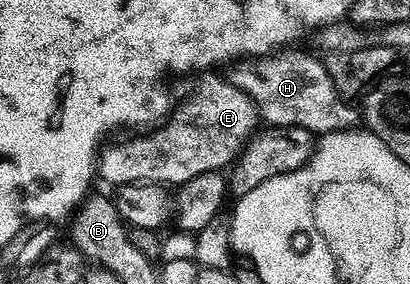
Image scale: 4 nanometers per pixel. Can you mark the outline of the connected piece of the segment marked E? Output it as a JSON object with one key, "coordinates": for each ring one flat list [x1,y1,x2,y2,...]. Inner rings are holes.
{"coordinates":[[204,71,189,94,155,129,109,145,100,151,97,174,111,186,151,182,178,186,207,171,228,167,239,155,259,123,257,107,241,89,216,71]]}

